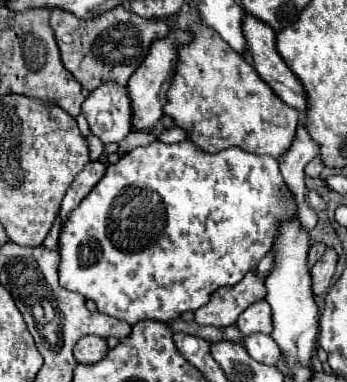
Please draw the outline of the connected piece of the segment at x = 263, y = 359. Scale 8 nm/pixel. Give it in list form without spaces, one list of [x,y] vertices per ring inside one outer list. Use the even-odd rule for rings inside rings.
[[[249,335],[243,339],[243,345],[247,349],[247,353],[265,365],[277,365],[277,361],[281,359],[279,353],[279,345],[275,345],[275,341],[271,341],[271,335]]]

